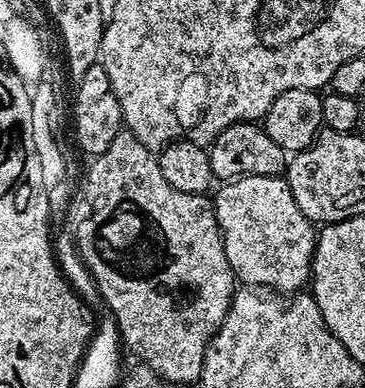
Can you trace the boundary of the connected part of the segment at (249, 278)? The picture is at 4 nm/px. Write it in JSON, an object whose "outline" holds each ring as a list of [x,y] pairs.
{"outline":[[[243,174],[221,185],[223,188],[212,196],[216,222],[222,231],[224,254],[232,266],[235,277],[246,286],[265,286],[267,289],[293,294],[311,283],[310,263],[314,260],[315,225],[296,206],[292,190],[281,175],[256,176]]]}

